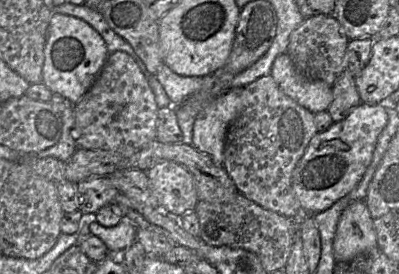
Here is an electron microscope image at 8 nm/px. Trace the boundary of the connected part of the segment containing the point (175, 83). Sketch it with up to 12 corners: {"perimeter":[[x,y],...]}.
{"perimeter":[[162,65],[155,76],[174,107],[214,87],[214,76],[182,76]]}

